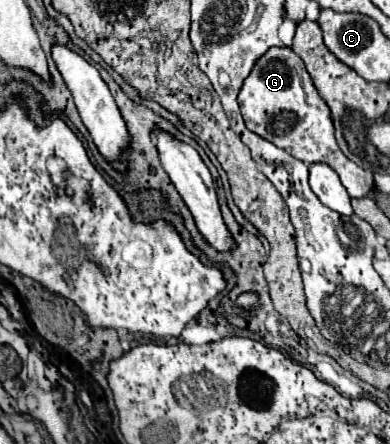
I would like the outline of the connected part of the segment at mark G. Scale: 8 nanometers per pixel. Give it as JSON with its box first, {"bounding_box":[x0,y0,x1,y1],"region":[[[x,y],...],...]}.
{"bounding_box":[238,48,374,198],"region":[[[270,48],[270,52],[258,60],[238,94],[238,104],[250,132],[276,144],[278,148],[290,150],[294,158],[306,164],[328,164],[336,170],[352,198],[364,198],[374,188],[372,174],[348,160],[338,148],[330,108],[320,98],[302,58],[292,48]]]}

